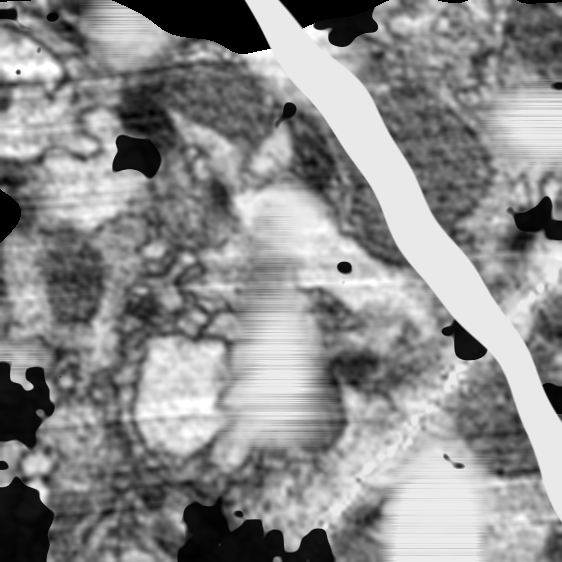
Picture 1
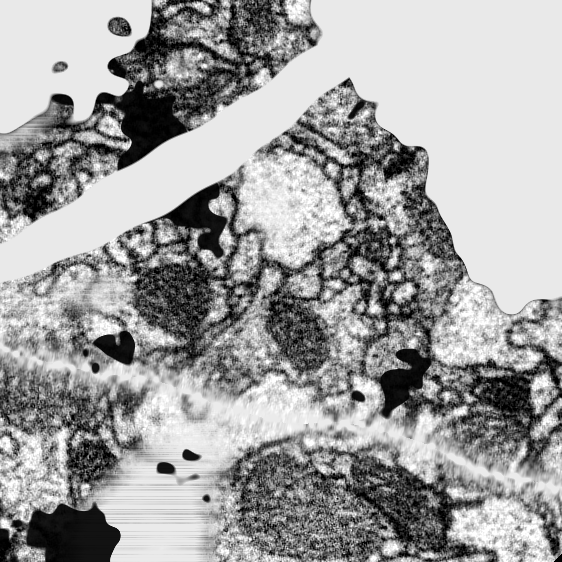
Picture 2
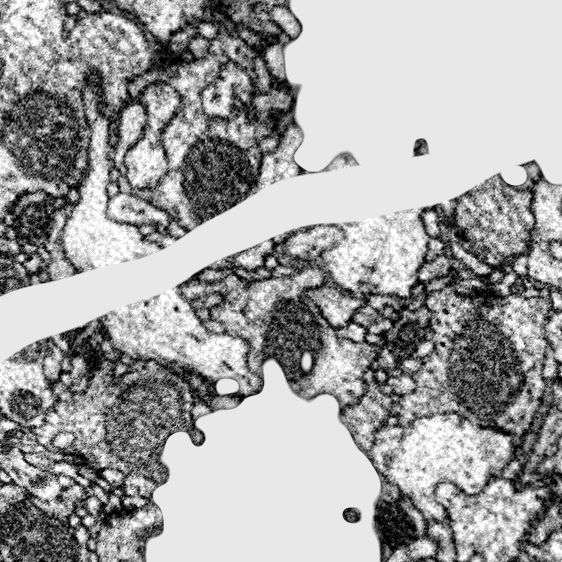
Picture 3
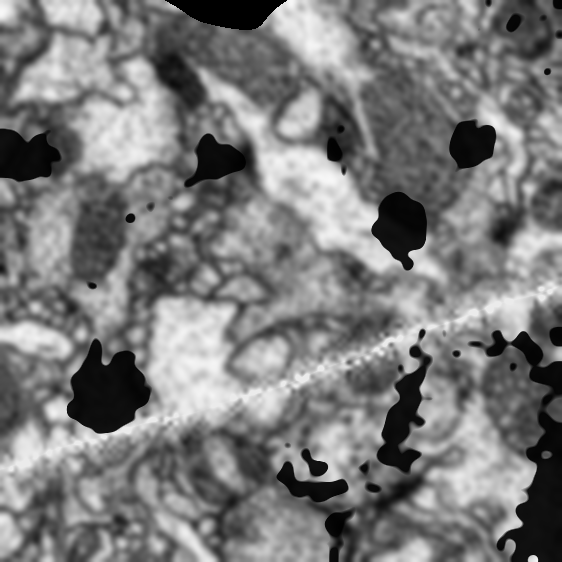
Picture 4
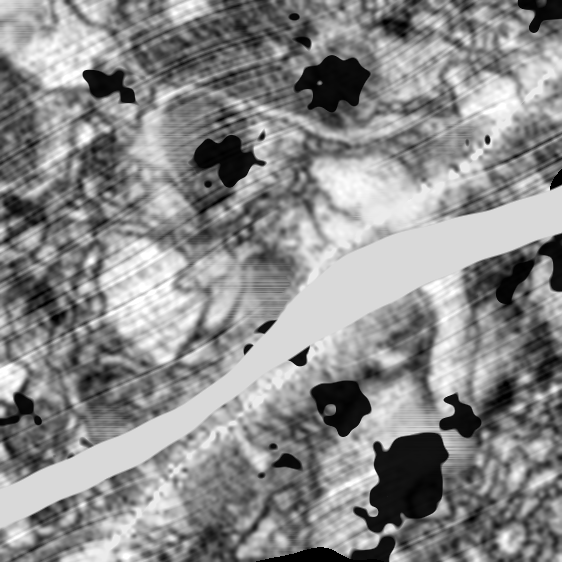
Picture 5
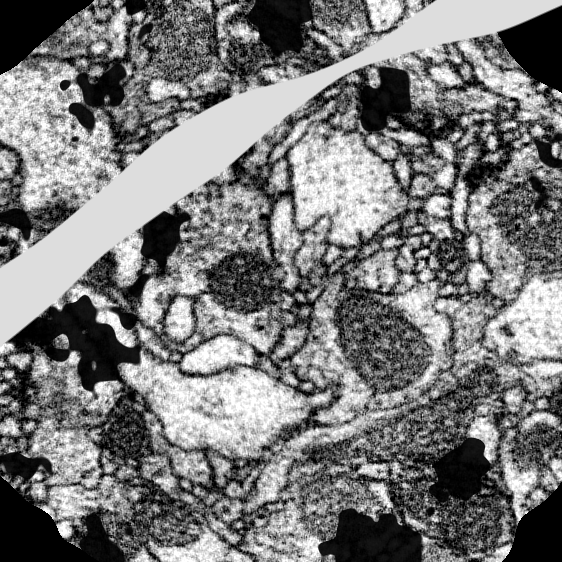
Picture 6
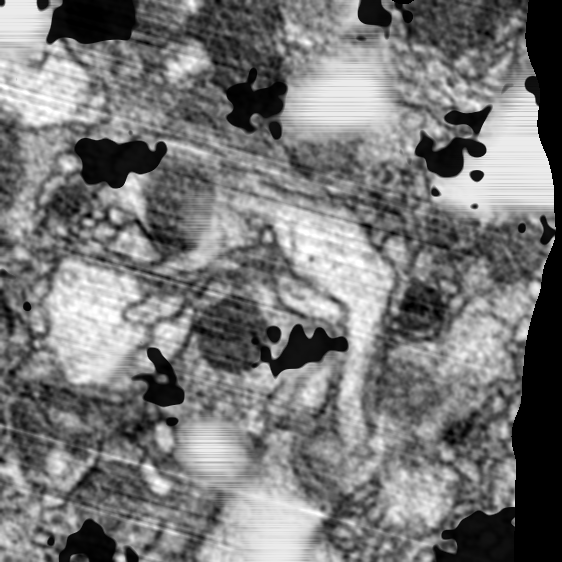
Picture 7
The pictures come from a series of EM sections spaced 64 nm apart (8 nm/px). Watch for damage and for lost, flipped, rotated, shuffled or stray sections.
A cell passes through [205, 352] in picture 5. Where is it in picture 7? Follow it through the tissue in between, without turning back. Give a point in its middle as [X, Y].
[124, 381]

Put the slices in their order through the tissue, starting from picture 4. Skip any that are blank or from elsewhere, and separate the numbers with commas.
4, 1, 2, 3, 7, 6, 5

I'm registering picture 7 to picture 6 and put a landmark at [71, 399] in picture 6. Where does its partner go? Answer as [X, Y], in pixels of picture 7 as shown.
[433, 382]

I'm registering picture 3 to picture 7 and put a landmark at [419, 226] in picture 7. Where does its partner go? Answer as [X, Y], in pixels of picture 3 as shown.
[53, 343]

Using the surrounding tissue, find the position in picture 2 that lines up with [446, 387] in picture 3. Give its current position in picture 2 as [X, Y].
[443, 261]

